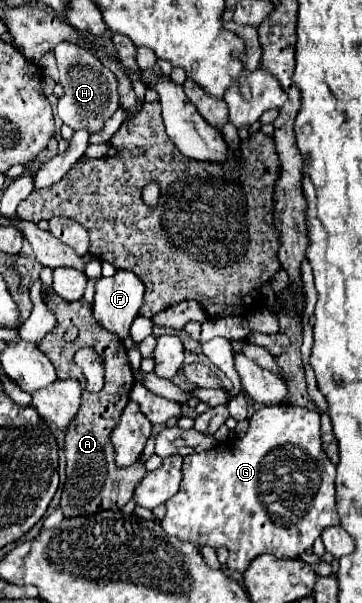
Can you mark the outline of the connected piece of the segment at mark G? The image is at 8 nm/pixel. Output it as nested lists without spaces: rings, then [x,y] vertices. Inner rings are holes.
[[[266,405],[262,409],[258,409],[252,417],[250,417],[250,427],[246,431],[244,437],[234,437],[232,441],[224,441],[218,443],[216,447],[202,451],[202,453],[192,453],[184,457],[184,465],[182,465],[182,483],[180,483],[180,491],[166,501],[168,513],[166,517],[160,521],[162,529],[172,535],[172,537],[182,537],[184,541],[194,541],[194,545],[204,547],[210,545],[214,549],[218,547],[226,547],[228,549],[228,569],[230,571],[240,571],[244,573],[250,565],[250,561],[262,553],[272,553],[280,559],[296,559],[302,551],[308,551],[312,547],[312,543],[320,537],[320,533],[326,527],[332,525],[340,525],[340,517],[338,517],[338,509],[336,509],[336,487],[334,487],[334,477],[336,477],[336,467],[332,465],[332,461],[328,459],[328,455],[322,451],[322,439],[320,439],[320,413],[306,409],[306,407],[298,407],[298,405]]]

